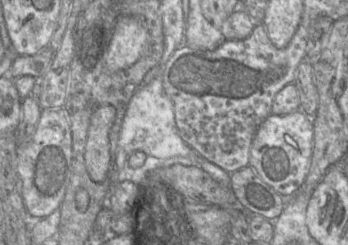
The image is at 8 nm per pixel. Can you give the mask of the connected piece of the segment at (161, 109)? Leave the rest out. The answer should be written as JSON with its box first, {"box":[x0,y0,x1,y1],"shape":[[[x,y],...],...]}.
{"box":[116,75,230,187],"shape":[[[162,75],[156,76],[147,85],[140,85],[131,97],[122,122],[116,149],[117,181],[131,181],[139,184],[148,175],[148,167],[131,168],[128,158],[134,151],[143,151],[147,156],[159,160],[184,158],[182,165],[195,165],[208,173],[223,187],[230,187],[230,174],[190,148],[181,138],[175,121],[174,105],[163,89]]]}

